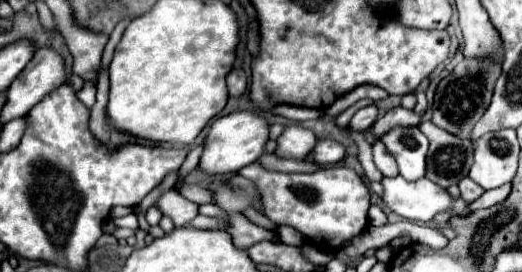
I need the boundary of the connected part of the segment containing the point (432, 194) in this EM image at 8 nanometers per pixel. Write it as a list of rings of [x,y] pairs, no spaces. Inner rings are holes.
[[[402,176],[384,178],[382,186],[384,186],[384,196],[382,196],[384,204],[392,212],[396,212],[398,216],[402,216],[406,220],[414,220],[414,222],[422,222],[424,224],[424,222],[430,222],[434,218],[434,214],[446,212],[446,210],[452,212],[454,216],[466,216],[466,214],[470,214],[470,204],[462,196],[458,196],[458,198],[450,196],[448,190],[444,190],[442,186],[430,182],[428,178],[420,178],[420,180],[414,180],[414,182],[404,180]]]

